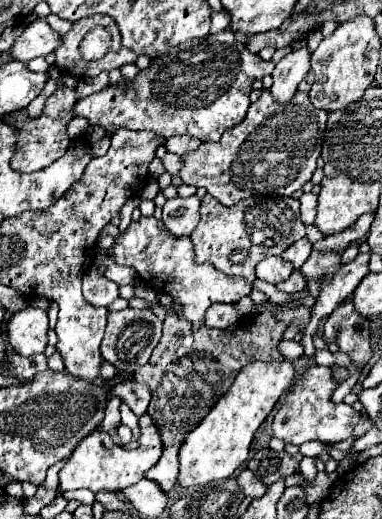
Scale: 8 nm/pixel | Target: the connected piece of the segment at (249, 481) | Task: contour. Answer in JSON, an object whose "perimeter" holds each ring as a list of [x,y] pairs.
{"perimeter":[[[248,468],[242,470],[236,480],[238,480],[240,490],[242,490],[246,496],[250,496],[250,498],[260,498],[260,496],[266,492],[266,486],[264,486]]]}

